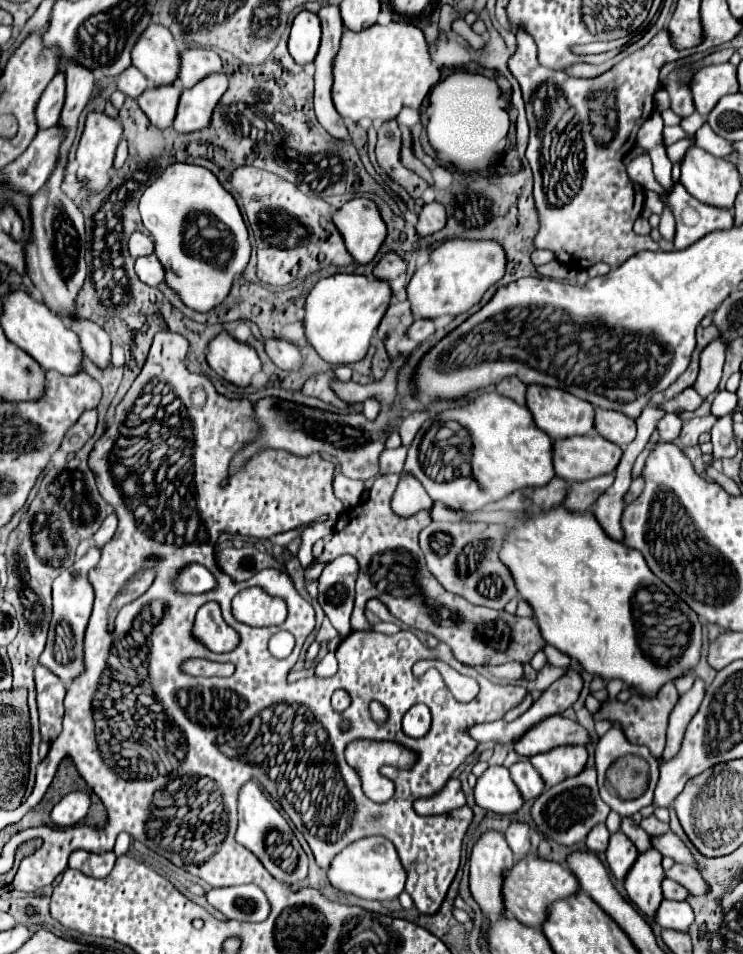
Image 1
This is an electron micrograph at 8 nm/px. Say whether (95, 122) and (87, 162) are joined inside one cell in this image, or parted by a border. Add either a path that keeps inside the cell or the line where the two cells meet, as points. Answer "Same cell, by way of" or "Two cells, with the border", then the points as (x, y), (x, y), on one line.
Same cell, by way of (90, 141)

